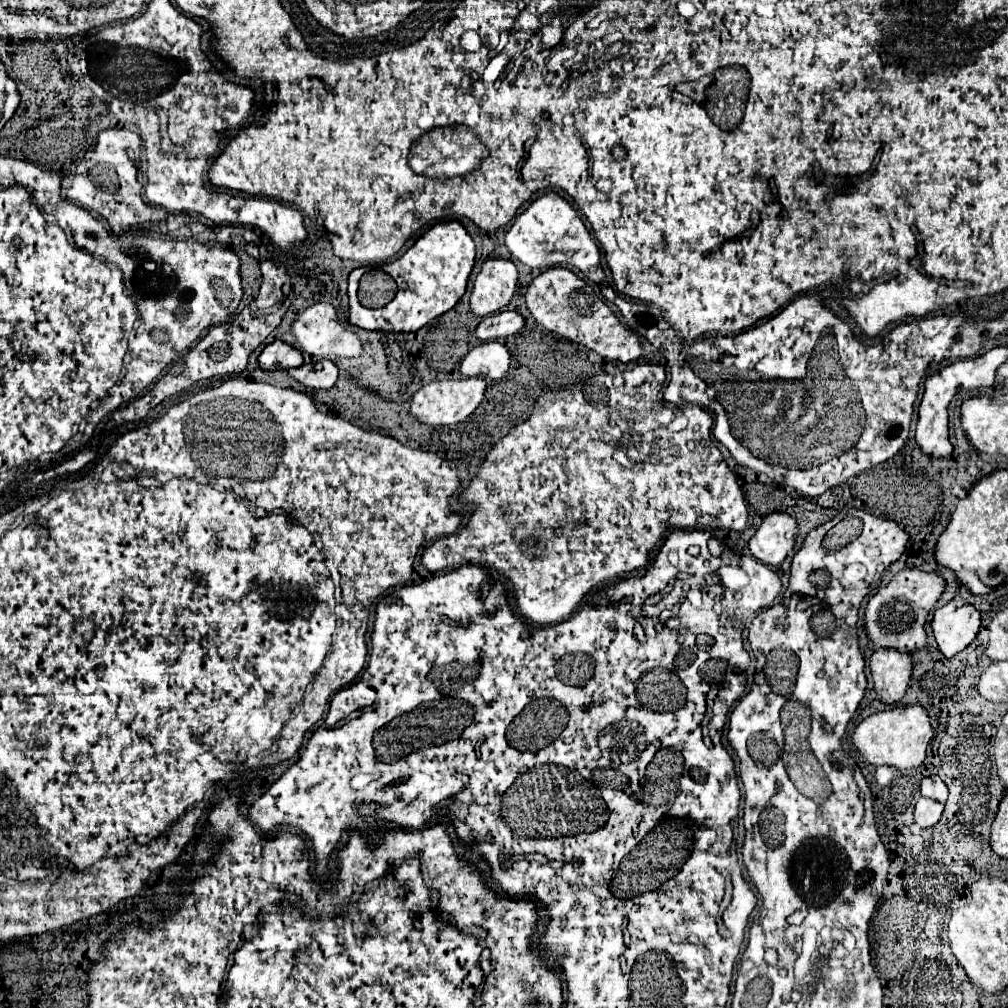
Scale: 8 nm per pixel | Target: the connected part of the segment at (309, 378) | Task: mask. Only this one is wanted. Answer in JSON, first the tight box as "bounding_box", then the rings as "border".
{"bounding_box":[288,359,338,389],"border":[[[324,359],[322,369],[312,369],[312,365],[302,365],[296,369],[288,369],[288,375],[310,389],[330,389],[338,379],[338,367],[332,361]]]}

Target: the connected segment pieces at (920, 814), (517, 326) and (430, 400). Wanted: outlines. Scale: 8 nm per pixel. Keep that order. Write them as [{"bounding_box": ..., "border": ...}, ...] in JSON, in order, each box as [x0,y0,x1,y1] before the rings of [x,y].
[{"bounding_box":[914,799,944,829],"border":[[[918,799],[916,803],[916,811],[914,811],[914,821],[922,827],[922,829],[928,829],[928,827],[934,827],[940,817],[942,817],[942,811],[944,811],[944,805],[938,803],[938,801],[932,801],[932,799]]]},{"bounding_box":[474,311,524,341],"border":[[[504,311],[490,315],[478,323],[474,329],[474,335],[478,341],[492,341],[498,337],[508,337],[518,333],[524,327],[524,317],[516,311]]]},{"bounding_box":[410,377,486,427],"border":[[[480,377],[470,379],[454,379],[454,381],[434,381],[424,385],[412,395],[410,403],[410,415],[426,425],[438,427],[438,425],[456,425],[464,421],[482,401],[486,391],[486,383]]]}]

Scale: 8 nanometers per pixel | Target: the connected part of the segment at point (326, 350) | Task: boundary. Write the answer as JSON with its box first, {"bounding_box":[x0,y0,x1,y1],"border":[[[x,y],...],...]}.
{"bounding_box":[292,303,362,359],"border":[[[314,303],[306,311],[298,315],[298,319],[292,323],[292,335],[296,339],[296,349],[302,353],[312,355],[314,359],[324,359],[324,357],[356,357],[362,353],[362,343],[358,335],[350,329],[346,329],[338,317],[336,309],[330,303]]]}

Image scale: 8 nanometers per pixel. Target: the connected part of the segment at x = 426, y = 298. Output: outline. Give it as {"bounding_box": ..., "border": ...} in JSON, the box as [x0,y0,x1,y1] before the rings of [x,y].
{"bounding_box":[350,221,474,331],"border":[[[458,221],[436,223],[398,259],[387,261],[380,268],[398,283],[394,301],[382,309],[366,309],[358,299],[350,299],[350,323],[368,331],[418,331],[432,319],[450,311],[466,291],[470,271],[474,267],[474,241]]]}

